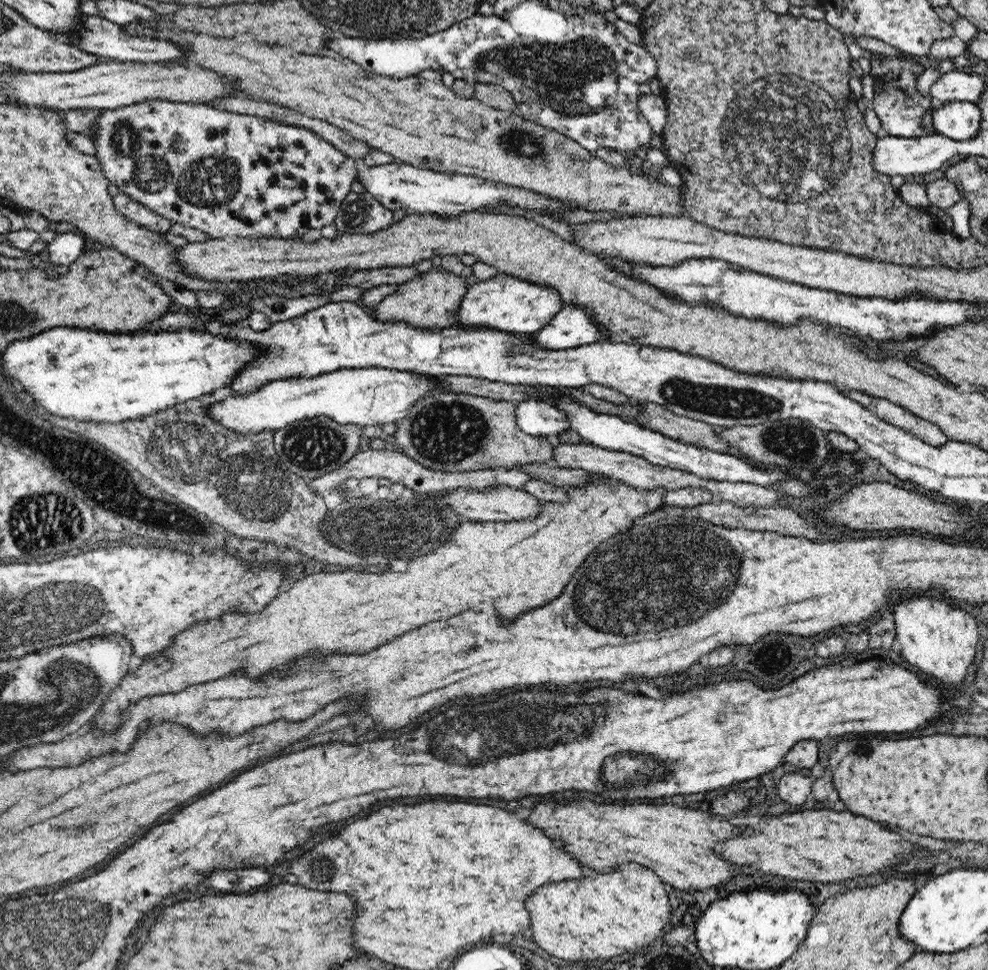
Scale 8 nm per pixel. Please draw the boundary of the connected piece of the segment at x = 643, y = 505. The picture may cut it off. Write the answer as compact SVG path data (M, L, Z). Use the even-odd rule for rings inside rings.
M604 477L603 481L580 488L564 488L569 494L569 501L558 504L541 502L541 515L533 519L510 521L507 523L479 523L463 519L453 530L451 537L426 554L414 560L402 560L398 557L390 561L391 572L382 574L362 574L362 572L322 572L311 574L304 580L292 584L288 592L279 592L272 604L258 614L226 614L222 620L208 624L196 624L176 636L174 646L162 656L144 660L134 672L120 682L120 686L104 702L102 712L94 718L94 726L104 732L114 732L120 724L120 714L128 708L130 702L136 702L144 696L180 692L192 684L212 682L232 670L244 666L246 672L256 678L264 676L270 670L284 670L288 664L294 664L300 656L308 652L326 654L326 652L370 652L381 644L419 629L425 624L447 619L476 606L482 606L482 600L488 598L502 614L502 618L514 618L528 608L548 604L560 596L564 586L586 556L604 540L630 528L635 519L644 514L657 511L664 504L664 489L647 491L630 487L614 479Z

